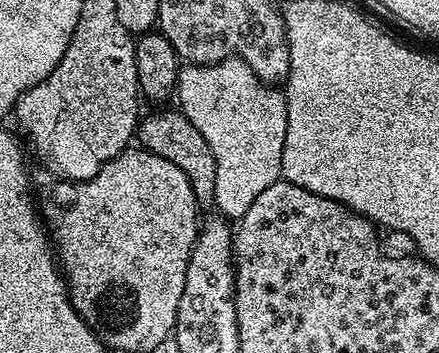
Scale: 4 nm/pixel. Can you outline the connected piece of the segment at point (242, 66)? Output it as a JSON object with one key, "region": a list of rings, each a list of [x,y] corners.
{"region":[[[241,58],[212,66],[185,65],[176,82],[179,109],[202,134],[217,162],[214,206],[223,217],[239,220],[270,184],[281,181],[282,148],[286,144],[288,100],[275,85],[263,82]]]}

